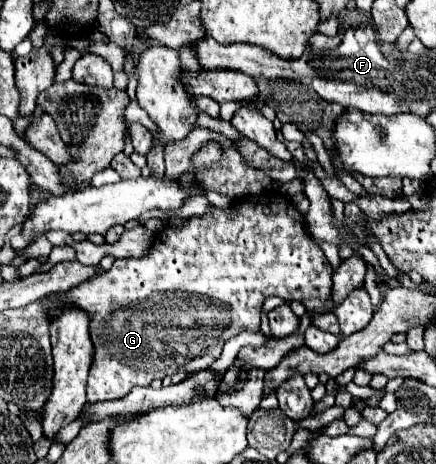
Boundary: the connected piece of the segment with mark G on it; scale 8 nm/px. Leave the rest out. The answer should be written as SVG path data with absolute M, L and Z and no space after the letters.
M263 194L257 198L245 198L241 202L235 202L229 210L211 208L205 216L191 218L189 224L183 226L181 230L167 226L163 232L157 234L151 250L143 258L115 260L111 270L89 278L89 282L81 282L81 286L75 286L73 290L69 290L65 294L57 294L53 300L47 302L45 312L49 312L49 320L55 320L69 306L75 306L75 308L89 314L89 334L91 334L95 354L93 354L93 366L89 370L89 380L87 380L87 402L107 402L107 400L123 398L125 394L129 394L129 390L133 386L149 386L151 380L155 380L155 378L163 380L165 376L173 376L175 372L199 372L199 370L211 366L221 356L225 340L229 340L231 336L235 336L243 330L259 332L261 306L263 306L265 298L279 296L283 300L299 300L299 302L305 298L327 300L327 298L331 298L331 276L333 276L333 268L327 262L325 254L321 252L317 242L313 238L309 238L309 234L305 234L305 230L303 230L301 212L293 204L283 200L279 194L273 194L273 196Z

